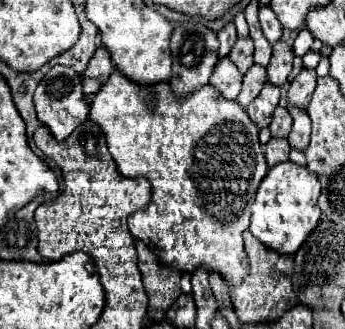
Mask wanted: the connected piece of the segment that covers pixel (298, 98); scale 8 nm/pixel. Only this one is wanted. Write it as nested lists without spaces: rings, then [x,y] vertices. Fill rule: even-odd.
[[[303,68],[303,70],[299,72],[299,76],[297,76],[297,78],[291,82],[291,86],[289,86],[287,106],[297,106],[297,108],[307,110],[309,100],[311,100],[311,94],[313,94],[313,90],[315,90],[315,82],[317,82],[315,70]]]

